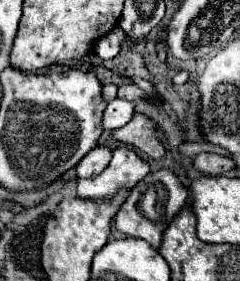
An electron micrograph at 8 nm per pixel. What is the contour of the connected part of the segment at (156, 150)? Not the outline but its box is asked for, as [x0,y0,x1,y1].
[113,114,166,159]

